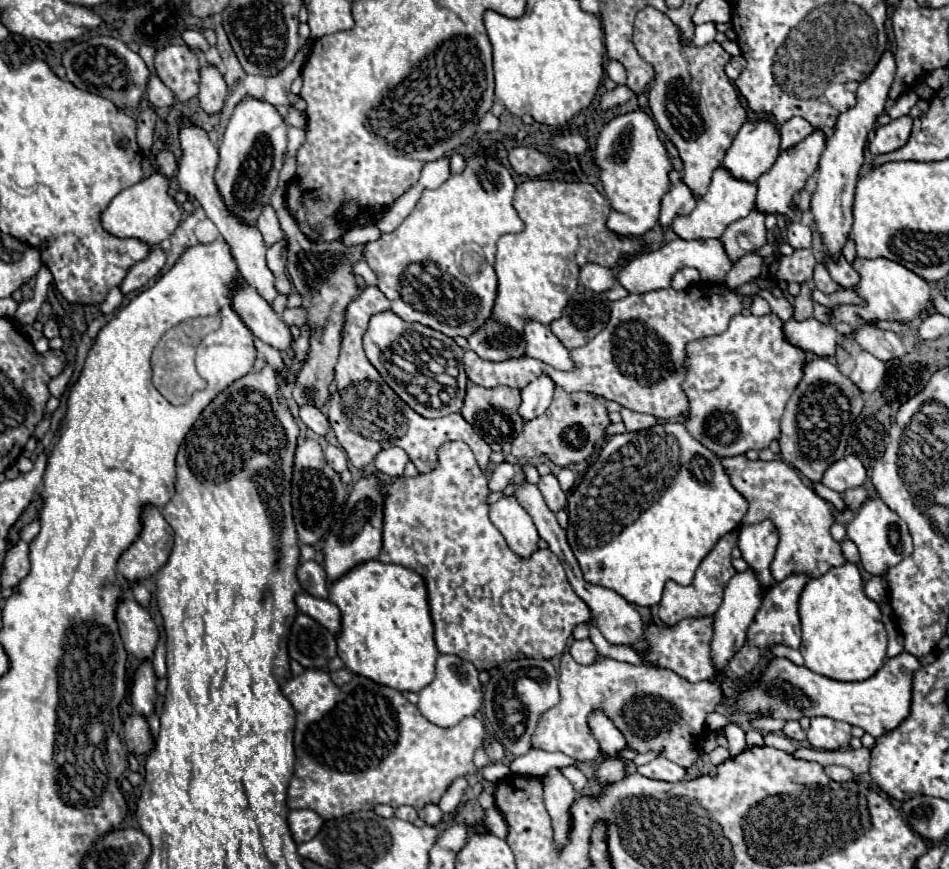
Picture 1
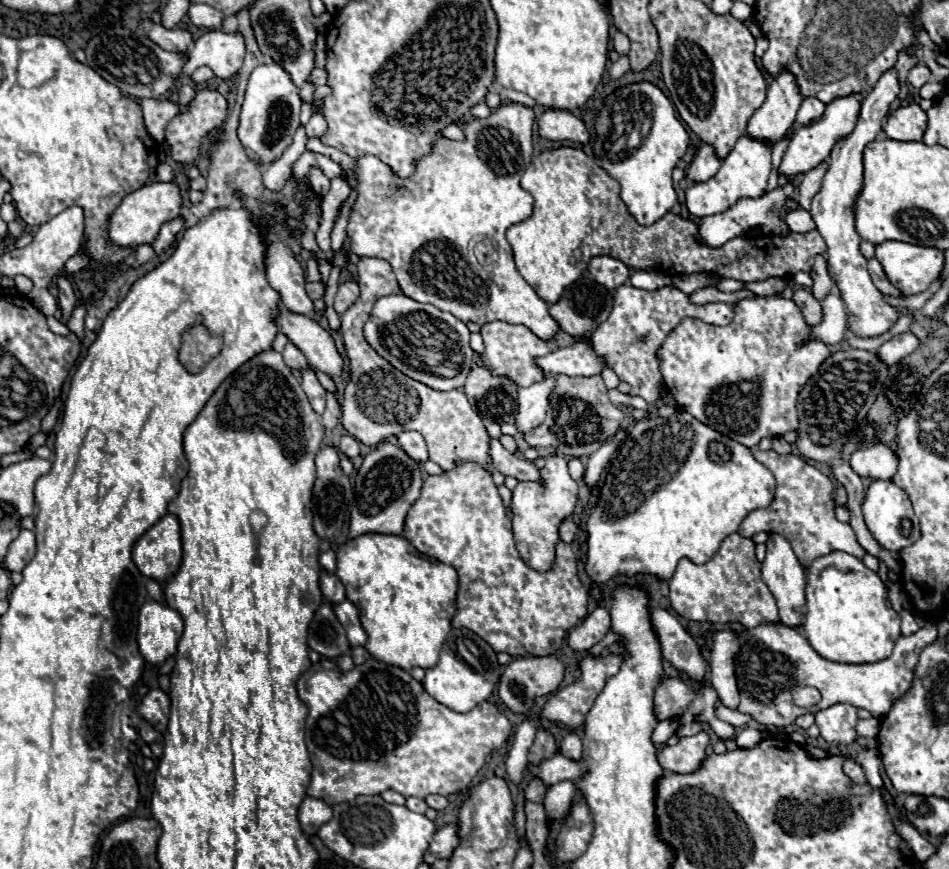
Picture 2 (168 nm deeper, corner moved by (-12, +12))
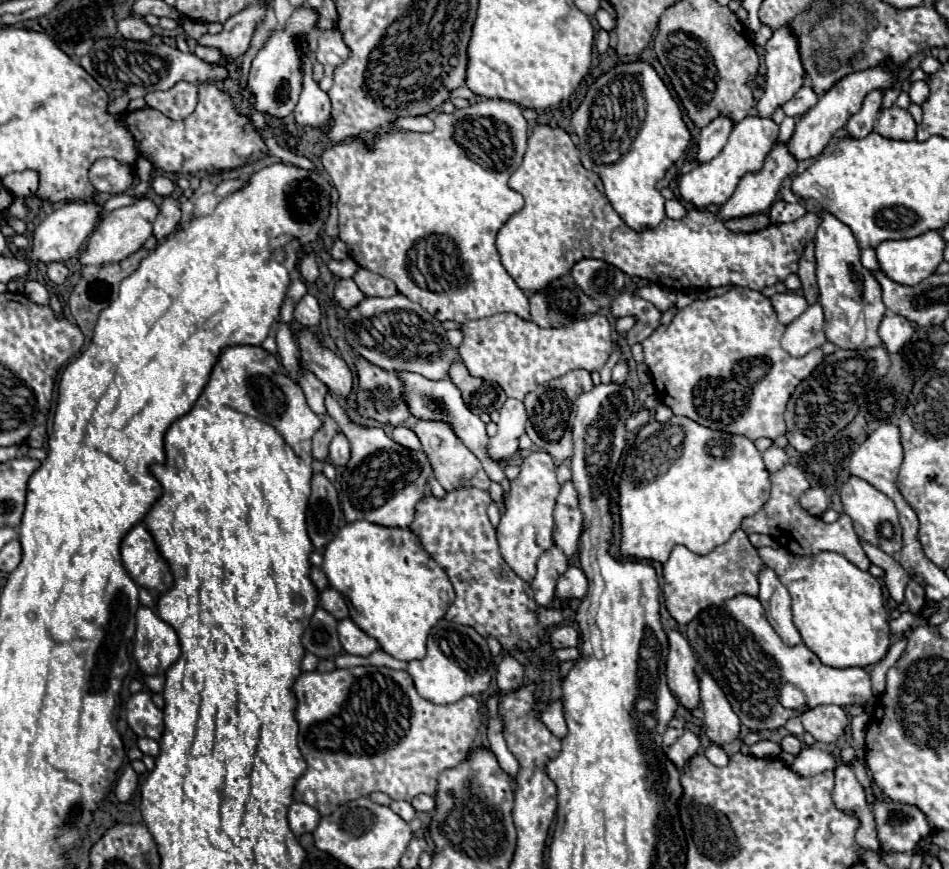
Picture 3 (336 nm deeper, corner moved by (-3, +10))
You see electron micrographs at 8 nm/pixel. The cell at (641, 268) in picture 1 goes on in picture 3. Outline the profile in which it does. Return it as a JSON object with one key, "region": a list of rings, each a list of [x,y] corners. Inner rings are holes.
{"region":[[[773,142],[765,162],[763,162],[763,168],[759,172],[751,172],[751,174],[745,174],[735,190],[735,194],[731,196],[731,200],[727,200],[719,214],[723,220],[727,218],[739,218],[739,216],[749,216],[749,214],[759,214],[759,212],[765,212],[773,202],[775,202],[775,196],[777,196],[777,190],[783,182],[783,178],[787,178],[789,174],[793,174],[797,168],[797,160],[795,156],[789,152],[787,148],[787,142]]]}

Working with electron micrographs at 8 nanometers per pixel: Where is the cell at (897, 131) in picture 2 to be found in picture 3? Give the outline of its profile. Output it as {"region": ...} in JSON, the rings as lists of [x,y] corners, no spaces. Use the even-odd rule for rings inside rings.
{"region":[[[891,106],[881,110],[875,132],[891,140],[915,140],[915,122],[907,110]]]}

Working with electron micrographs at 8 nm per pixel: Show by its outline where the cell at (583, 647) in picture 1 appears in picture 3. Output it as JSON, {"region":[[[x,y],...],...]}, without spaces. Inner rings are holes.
{"region":[[[557,626],[549,636],[551,648],[567,648],[579,644],[579,632],[573,626]]]}

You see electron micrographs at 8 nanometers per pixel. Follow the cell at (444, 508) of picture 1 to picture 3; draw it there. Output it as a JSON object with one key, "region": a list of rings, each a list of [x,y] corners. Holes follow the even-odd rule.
{"region":[[[459,488],[449,492],[445,500],[425,496],[417,504],[417,514],[409,528],[421,538],[423,548],[447,572],[455,588],[455,600],[445,612],[447,620],[473,626],[485,638],[495,636],[503,650],[511,650],[513,646],[533,650],[545,628],[559,624],[571,616],[573,610],[569,606],[543,608],[535,604],[531,586],[523,582],[499,554],[495,528],[487,518],[489,504],[489,494],[477,488]]]}

